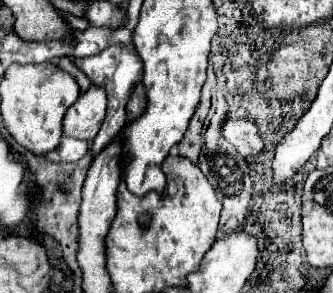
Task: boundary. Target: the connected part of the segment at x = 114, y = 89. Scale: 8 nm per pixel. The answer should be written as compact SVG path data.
M113 45L113 47L105 49L105 51L101 51L99 55L77 59L75 65L91 79L93 85L103 87L103 89L107 91L107 99L109 99L107 119L105 119L101 131L97 133L97 137L95 137L93 143L91 143L91 157L97 157L97 155L101 153L101 149L107 147L107 145L119 135L119 131L123 129L123 125L125 125L125 121L127 121L125 105L127 105L127 101L129 101L129 95L131 95L135 83L141 81L141 61L139 61L133 45Z

